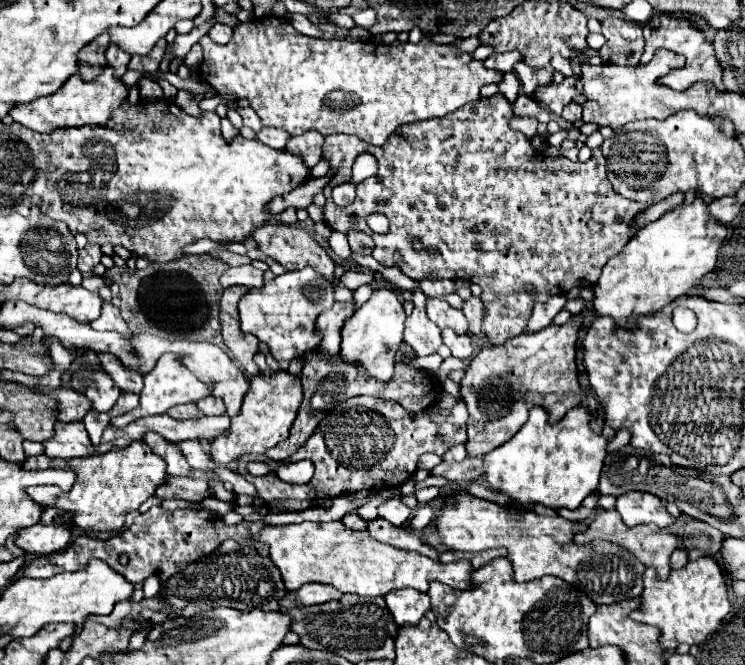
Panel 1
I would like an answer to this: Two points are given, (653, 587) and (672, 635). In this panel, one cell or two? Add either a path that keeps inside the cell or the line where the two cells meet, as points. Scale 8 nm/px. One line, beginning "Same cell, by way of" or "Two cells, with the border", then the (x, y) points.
Same cell, by way of (670, 626)

